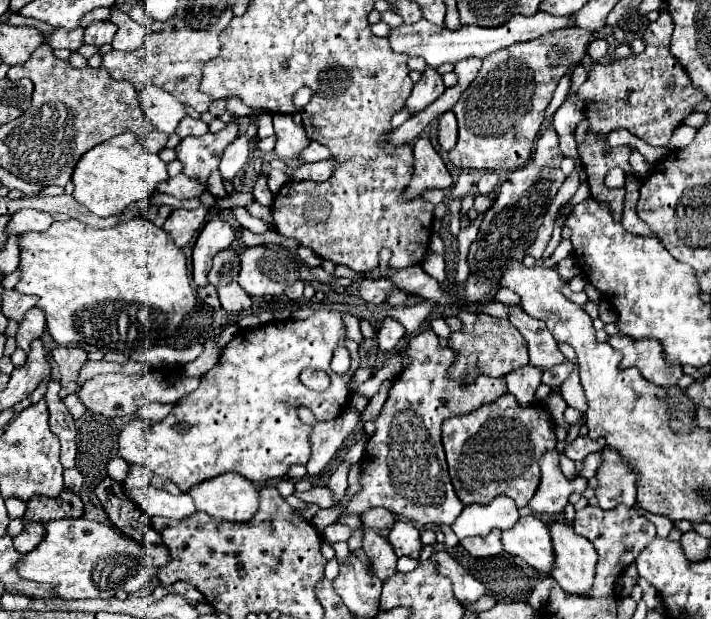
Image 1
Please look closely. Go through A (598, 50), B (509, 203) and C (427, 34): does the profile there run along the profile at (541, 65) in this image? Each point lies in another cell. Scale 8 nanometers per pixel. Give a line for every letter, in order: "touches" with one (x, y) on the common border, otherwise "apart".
A: touches (589, 44)
B: touches (526, 161)
C: touches (527, 40)

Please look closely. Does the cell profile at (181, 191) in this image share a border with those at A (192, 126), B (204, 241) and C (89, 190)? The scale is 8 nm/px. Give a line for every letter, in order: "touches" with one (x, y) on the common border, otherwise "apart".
A: apart
B: apart
C: touches (160, 183)

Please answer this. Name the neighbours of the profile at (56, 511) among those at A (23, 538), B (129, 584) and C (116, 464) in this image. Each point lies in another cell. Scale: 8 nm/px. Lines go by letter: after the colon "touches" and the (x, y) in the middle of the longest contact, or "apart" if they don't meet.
A: touches (36, 521)
B: touches (63, 518)
C: apart

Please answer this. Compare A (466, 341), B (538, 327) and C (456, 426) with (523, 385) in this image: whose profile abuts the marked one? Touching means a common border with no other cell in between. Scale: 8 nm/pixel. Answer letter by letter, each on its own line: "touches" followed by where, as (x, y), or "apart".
A: touches (517, 368)
B: touches (536, 367)
C: touches (520, 403)

